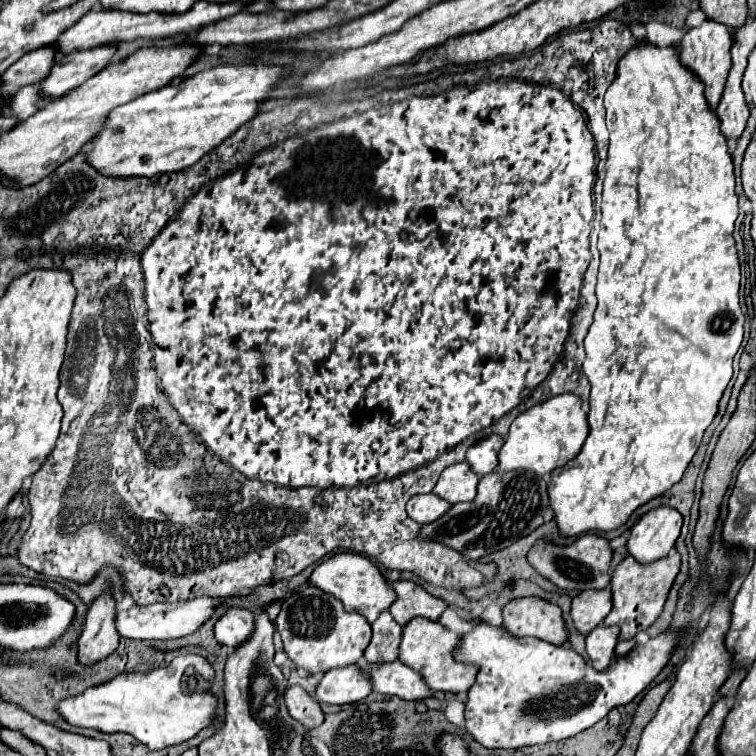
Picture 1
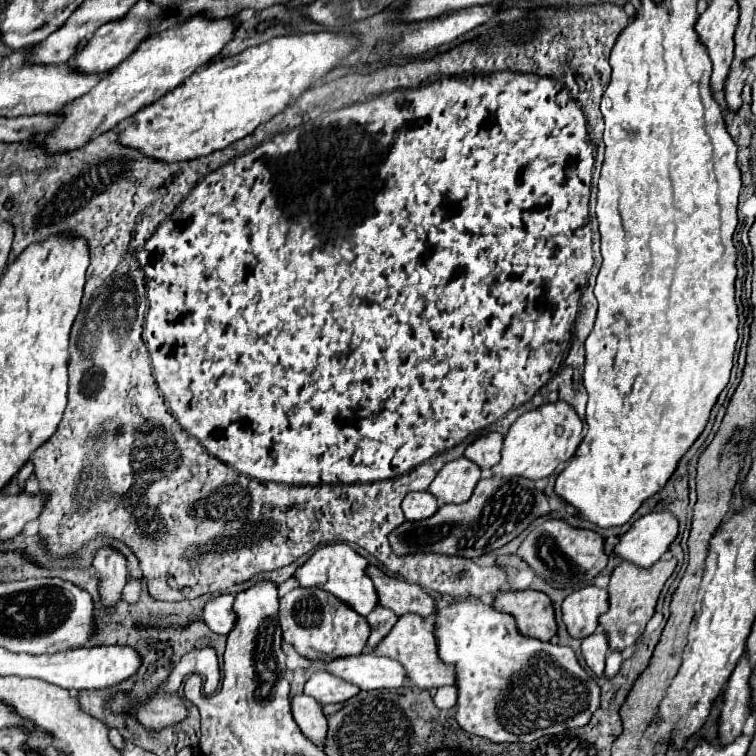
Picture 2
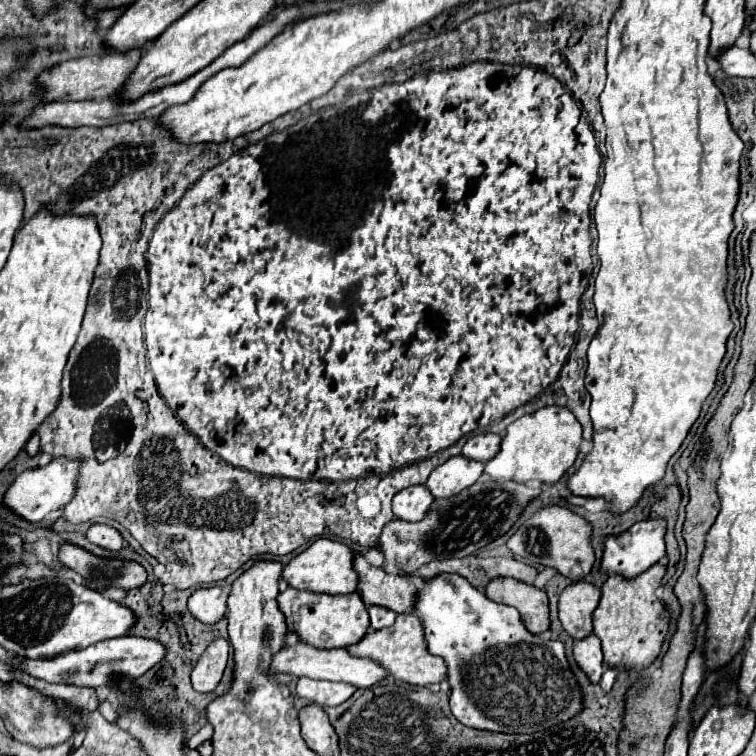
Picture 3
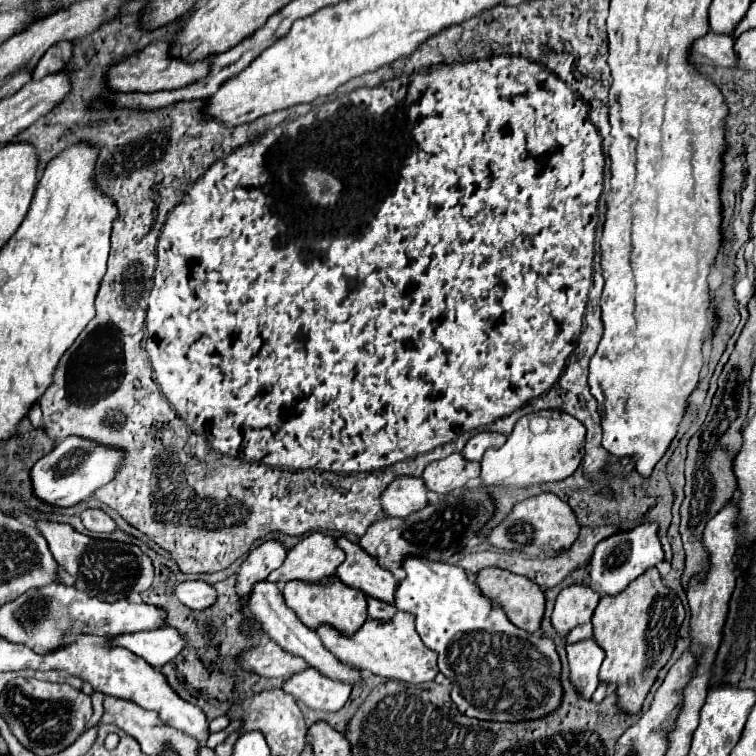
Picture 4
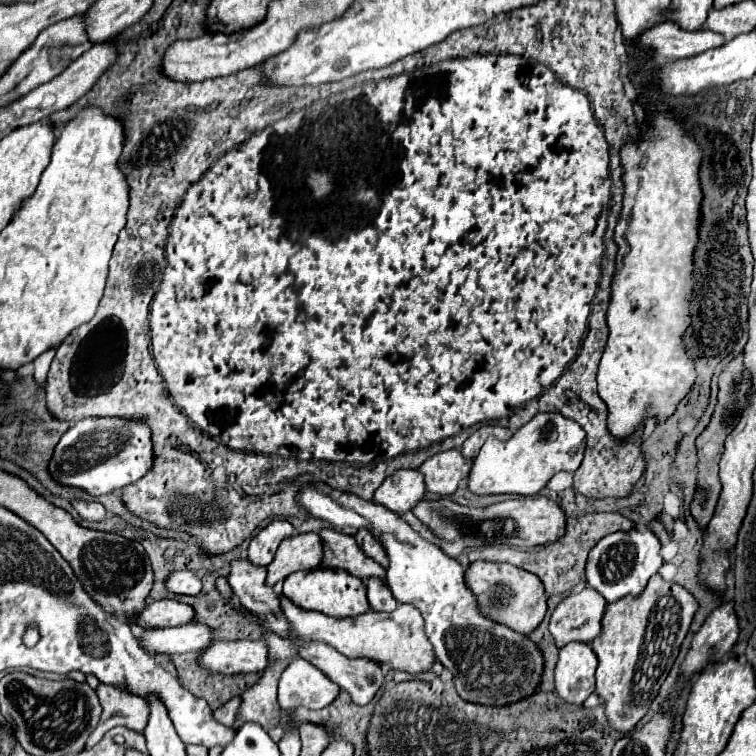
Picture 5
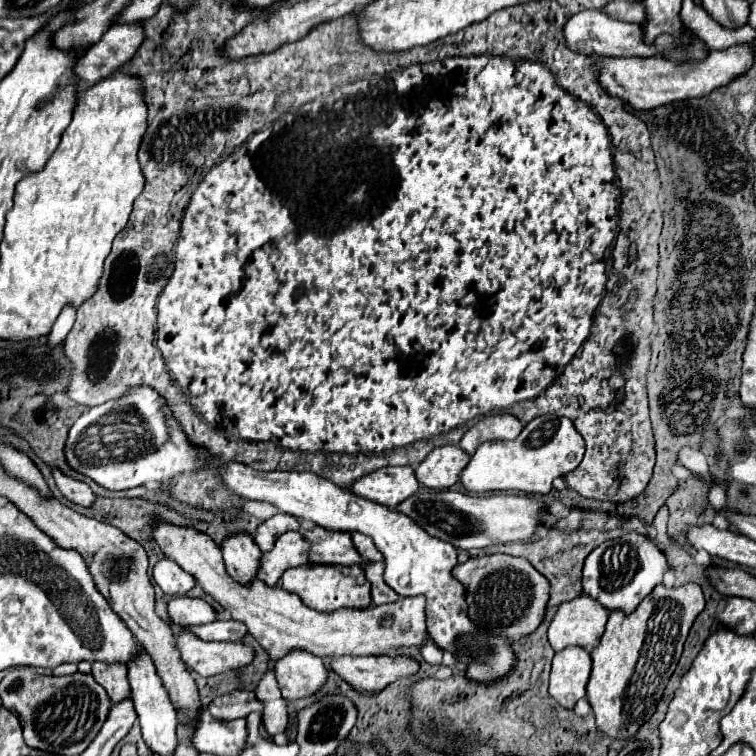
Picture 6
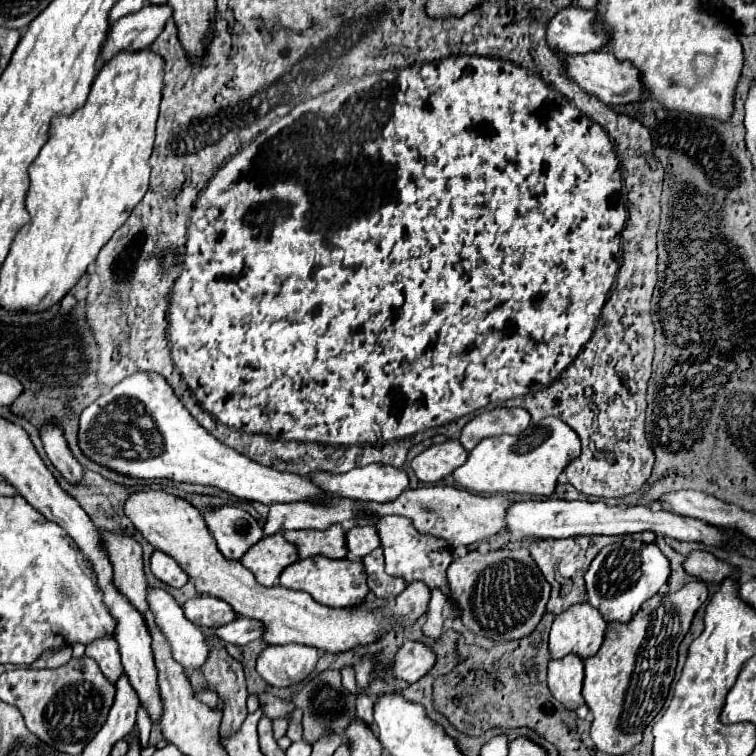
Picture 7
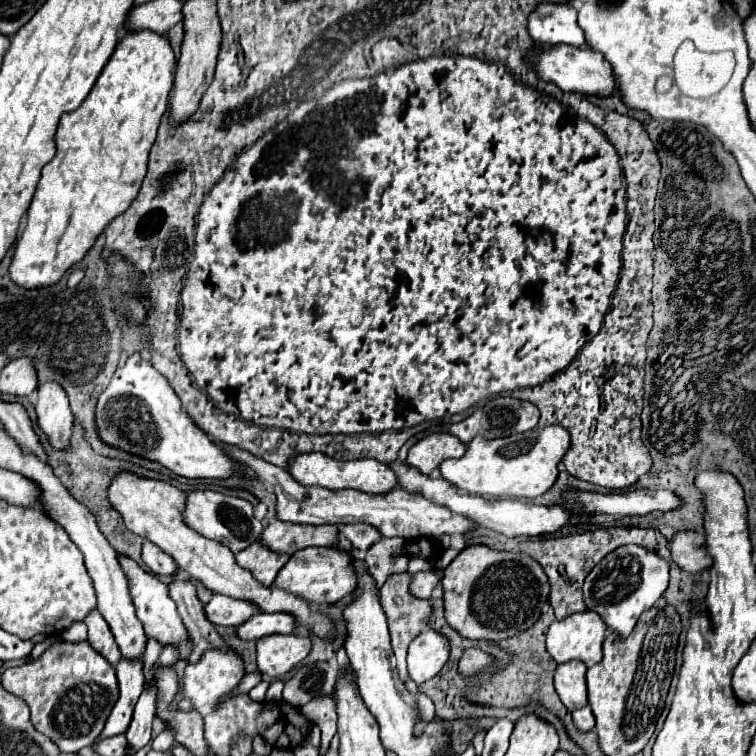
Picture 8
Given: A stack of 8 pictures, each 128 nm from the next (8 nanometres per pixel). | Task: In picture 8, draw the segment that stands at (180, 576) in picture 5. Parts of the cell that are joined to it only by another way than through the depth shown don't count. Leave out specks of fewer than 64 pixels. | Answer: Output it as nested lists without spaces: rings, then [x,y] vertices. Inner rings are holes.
[[[148,540],[144,542],[144,548],[142,548],[142,560],[156,576],[174,576],[178,568],[172,556],[168,556],[164,550],[160,550],[156,544]]]

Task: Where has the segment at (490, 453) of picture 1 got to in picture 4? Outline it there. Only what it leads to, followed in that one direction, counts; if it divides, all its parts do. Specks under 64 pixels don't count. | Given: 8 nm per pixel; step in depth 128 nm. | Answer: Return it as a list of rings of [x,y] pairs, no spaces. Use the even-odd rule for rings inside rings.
[[[478,432],[478,434],[474,434],[474,436],[466,442],[462,454],[464,454],[466,460],[480,462],[486,450],[490,450],[490,448],[500,448],[504,442],[506,442],[506,436],[500,434],[500,432]]]

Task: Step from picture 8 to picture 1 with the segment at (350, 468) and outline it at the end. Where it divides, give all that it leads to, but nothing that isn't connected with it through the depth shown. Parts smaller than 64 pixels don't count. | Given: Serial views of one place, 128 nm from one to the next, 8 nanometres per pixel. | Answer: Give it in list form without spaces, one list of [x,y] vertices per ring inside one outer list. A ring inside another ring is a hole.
[[[430,492],[430,494],[410,498],[406,504],[406,512],[412,520],[416,520],[420,524],[430,524],[430,522],[438,520],[440,516],[444,516],[450,510],[450,506],[452,504],[448,504],[446,500],[442,500]]]

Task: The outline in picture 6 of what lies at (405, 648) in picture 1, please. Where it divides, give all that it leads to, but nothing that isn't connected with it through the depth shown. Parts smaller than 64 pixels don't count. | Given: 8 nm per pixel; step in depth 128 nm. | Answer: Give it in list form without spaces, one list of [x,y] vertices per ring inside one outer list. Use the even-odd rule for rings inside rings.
[[[156,524],[154,538],[162,552],[174,560],[180,568],[190,572],[196,582],[216,598],[216,602],[232,614],[234,620],[244,622],[248,632],[258,640],[258,644],[270,654],[268,670],[260,678],[258,686],[254,688],[256,700],[264,704],[262,710],[262,722],[270,736],[286,730],[286,700],[282,698],[276,676],[274,676],[274,664],[284,658],[292,650],[306,650],[314,656],[344,656],[344,654],[388,654],[394,648],[402,646],[416,646],[422,648],[428,642],[428,632],[424,628],[424,596],[412,596],[412,598],[400,598],[396,604],[384,604],[384,606],[370,606],[364,610],[336,610],[332,614],[324,614],[312,608],[306,608],[306,604],[292,592],[286,592],[278,586],[264,586],[260,580],[254,580],[250,586],[236,584],[222,560],[220,548],[212,542],[210,536],[178,528],[170,524]]]

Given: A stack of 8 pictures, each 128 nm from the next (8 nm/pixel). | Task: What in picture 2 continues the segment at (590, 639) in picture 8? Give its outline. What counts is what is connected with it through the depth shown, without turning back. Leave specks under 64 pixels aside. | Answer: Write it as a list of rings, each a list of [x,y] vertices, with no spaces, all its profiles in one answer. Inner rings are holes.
[[[586,586],[572,592],[562,604],[562,620],[572,638],[586,638],[598,628],[598,618],[608,610],[608,592]]]

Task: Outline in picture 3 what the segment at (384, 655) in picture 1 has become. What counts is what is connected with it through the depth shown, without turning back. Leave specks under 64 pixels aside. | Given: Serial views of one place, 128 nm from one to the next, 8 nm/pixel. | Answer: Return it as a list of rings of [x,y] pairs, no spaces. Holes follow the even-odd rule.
[[[368,606],[368,616],[370,616],[370,626],[372,630],[382,630],[386,626],[392,626],[396,620],[396,612],[388,610],[388,608],[376,608],[376,606]]]

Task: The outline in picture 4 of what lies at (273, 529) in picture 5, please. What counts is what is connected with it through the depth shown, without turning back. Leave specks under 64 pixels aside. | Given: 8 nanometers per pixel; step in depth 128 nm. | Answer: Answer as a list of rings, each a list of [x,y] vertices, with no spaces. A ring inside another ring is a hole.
[[[264,542],[262,546],[254,548],[244,564],[240,566],[240,572],[236,576],[236,594],[242,604],[248,602],[248,596],[252,594],[252,588],[256,582],[266,580],[268,574],[282,566],[286,558],[286,550],[280,542]]]

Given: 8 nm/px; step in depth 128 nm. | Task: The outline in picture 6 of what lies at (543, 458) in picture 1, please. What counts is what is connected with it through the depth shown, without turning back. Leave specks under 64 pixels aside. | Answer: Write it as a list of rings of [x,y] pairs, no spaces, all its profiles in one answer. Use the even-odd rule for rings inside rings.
[[[544,414],[522,428],[516,440],[484,442],[460,474],[468,492],[506,492],[518,490],[528,494],[548,494],[552,480],[572,472],[584,456],[584,438],[568,418]]]

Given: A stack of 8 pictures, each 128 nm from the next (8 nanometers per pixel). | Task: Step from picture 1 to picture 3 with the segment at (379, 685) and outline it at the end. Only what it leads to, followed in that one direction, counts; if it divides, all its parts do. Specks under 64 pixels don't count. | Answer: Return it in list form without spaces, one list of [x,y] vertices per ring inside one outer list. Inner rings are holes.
[[[294,644],[294,646],[284,646],[274,658],[272,658],[272,668],[276,672],[284,674],[294,674],[294,676],[308,676],[308,678],[318,678],[318,680],[330,680],[330,682],[346,682],[356,688],[372,688],[384,678],[388,678],[388,672],[384,666],[380,666],[376,660],[370,658],[356,658],[348,654],[346,650],[320,650],[312,648],[308,644]]]

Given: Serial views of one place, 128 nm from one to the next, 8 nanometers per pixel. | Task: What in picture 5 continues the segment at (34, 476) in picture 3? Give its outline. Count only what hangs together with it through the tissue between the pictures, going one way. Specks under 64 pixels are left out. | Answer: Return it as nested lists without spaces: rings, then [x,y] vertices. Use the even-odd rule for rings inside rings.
[[[80,420],[68,428],[48,462],[50,476],[62,484],[80,488],[92,496],[104,496],[136,482],[152,464],[148,426],[134,420]]]

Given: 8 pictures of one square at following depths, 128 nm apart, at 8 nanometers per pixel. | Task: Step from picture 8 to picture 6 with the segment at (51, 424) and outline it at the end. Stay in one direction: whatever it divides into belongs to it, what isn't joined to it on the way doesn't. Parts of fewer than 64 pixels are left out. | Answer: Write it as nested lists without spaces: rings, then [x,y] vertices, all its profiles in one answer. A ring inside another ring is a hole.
[[[54,470],[54,480],[56,480],[56,486],[62,492],[62,496],[68,498],[70,502],[74,502],[74,504],[78,504],[82,508],[90,508],[94,504],[96,496],[92,494],[88,484],[72,480],[72,478],[64,476],[60,470]]]

